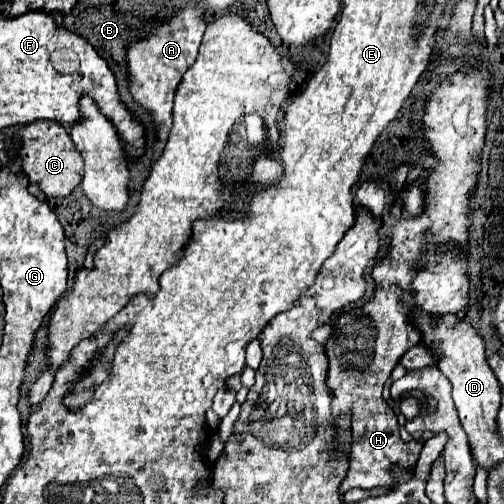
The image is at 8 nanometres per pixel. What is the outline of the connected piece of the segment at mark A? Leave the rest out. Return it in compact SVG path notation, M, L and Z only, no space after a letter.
M193 6L169 22L163 22L149 38L139 40L129 44L127 50L127 70L129 70L129 92L135 102L143 104L153 118L157 120L159 128L159 140L155 144L155 158L161 156L161 150L165 146L167 134L171 130L171 110L173 110L173 98L175 90L181 82L183 72L195 62L197 58L197 48L201 44L205 32L205 22L203 22L203 10L201 6Z

